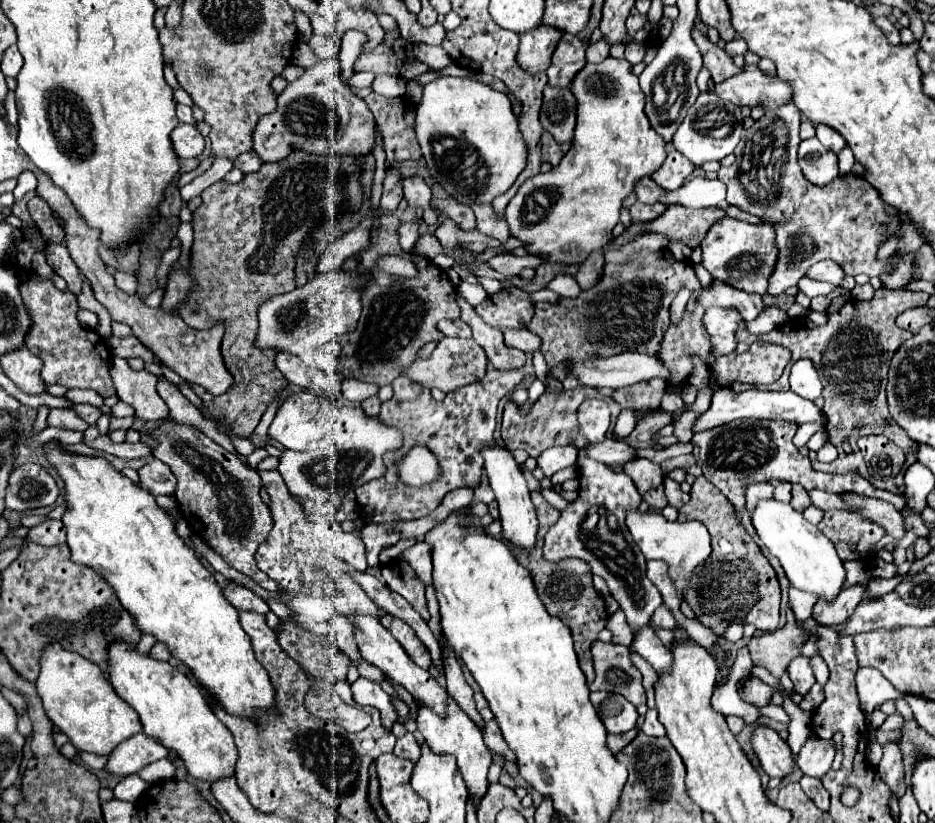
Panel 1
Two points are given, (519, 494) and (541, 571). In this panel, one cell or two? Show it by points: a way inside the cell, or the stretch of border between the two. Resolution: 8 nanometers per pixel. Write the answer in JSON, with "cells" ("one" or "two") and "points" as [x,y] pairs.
{"cells":"two","points":[[510,545],[529,552],[532,552],[536,546],[539,521],[531,500],[531,493]]}

